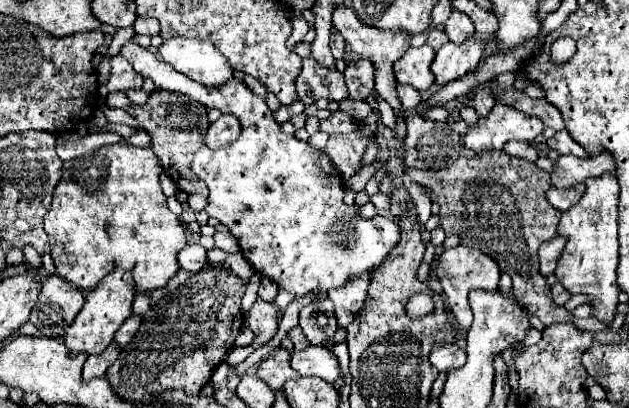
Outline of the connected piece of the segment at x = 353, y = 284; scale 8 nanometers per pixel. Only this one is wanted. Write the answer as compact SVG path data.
M359 276L357 280L347 282L343 288L331 290L329 298L335 304L335 316L339 322L339 328L347 330L351 320L355 320L355 312L359 312L359 308L363 308L365 300L367 300L367 284L371 282L371 278Z

